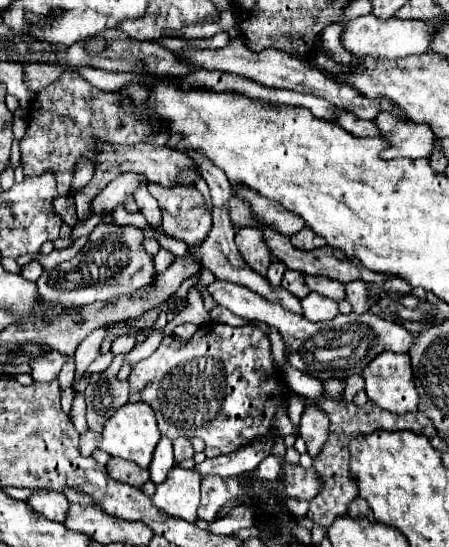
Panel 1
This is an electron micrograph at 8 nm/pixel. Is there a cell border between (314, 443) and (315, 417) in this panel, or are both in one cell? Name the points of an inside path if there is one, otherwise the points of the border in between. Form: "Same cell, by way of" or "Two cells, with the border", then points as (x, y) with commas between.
Same cell, by way of (319, 431)

